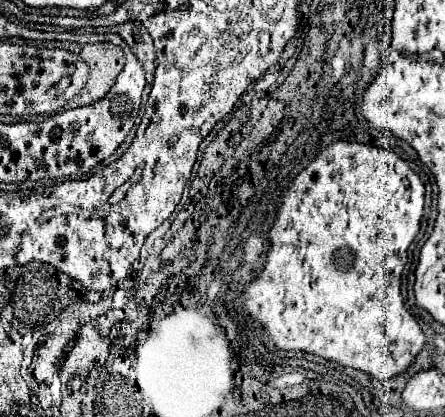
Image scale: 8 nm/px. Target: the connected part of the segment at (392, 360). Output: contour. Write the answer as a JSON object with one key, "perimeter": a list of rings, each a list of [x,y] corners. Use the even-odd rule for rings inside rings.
{"perimeter":[[[332,141],[320,153],[290,181],[290,185],[280,195],[280,205],[276,211],[276,221],[270,227],[270,249],[266,253],[266,263],[262,271],[256,275],[254,281],[250,281],[244,287],[244,309],[246,313],[264,327],[266,335],[274,341],[278,349],[294,349],[294,351],[306,351],[330,361],[336,361],[340,365],[358,369],[374,379],[390,381],[410,369],[410,365],[416,361],[416,355],[426,345],[426,335],[418,325],[418,319],[412,311],[404,307],[404,299],[400,295],[400,281],[402,281],[402,269],[408,259],[406,249],[410,241],[416,237],[420,219],[424,215],[424,183],[416,171],[408,167],[408,163],[398,157],[390,149],[364,145],[364,143],[350,143],[350,141]]]}

